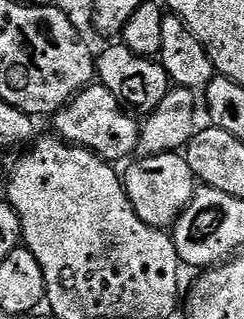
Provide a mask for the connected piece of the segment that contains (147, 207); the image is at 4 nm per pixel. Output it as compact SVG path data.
M172 152L169 154L148 154L138 159L140 162L132 161L126 171L122 171L123 187L133 204L133 212L145 220L145 224L158 226L160 228L174 227L176 220L179 219L179 213L191 202L191 197L197 189L197 179L195 174L189 168L186 157L182 153Z

